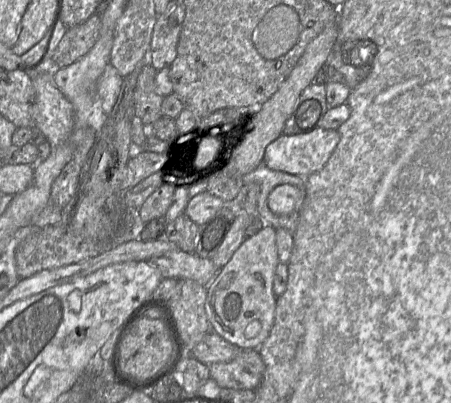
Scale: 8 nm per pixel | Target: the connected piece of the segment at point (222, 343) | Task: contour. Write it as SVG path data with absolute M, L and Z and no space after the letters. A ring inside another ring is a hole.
M211 330L192 348L190 353L200 362L210 365L217 362L228 362L234 359L240 351L240 347Z

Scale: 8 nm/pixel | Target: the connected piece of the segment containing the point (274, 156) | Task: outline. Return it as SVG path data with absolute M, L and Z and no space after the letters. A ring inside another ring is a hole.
M314 128L295 135L281 134L265 149L263 163L270 169L307 177L322 169L335 150L340 136L335 129Z

